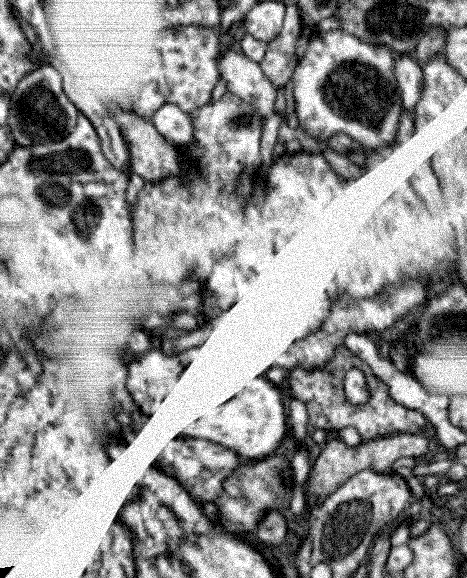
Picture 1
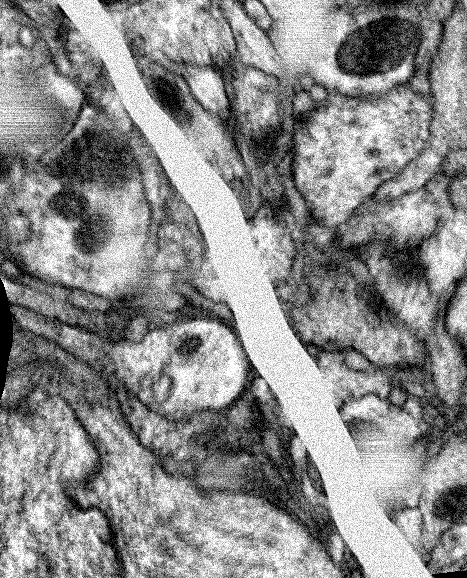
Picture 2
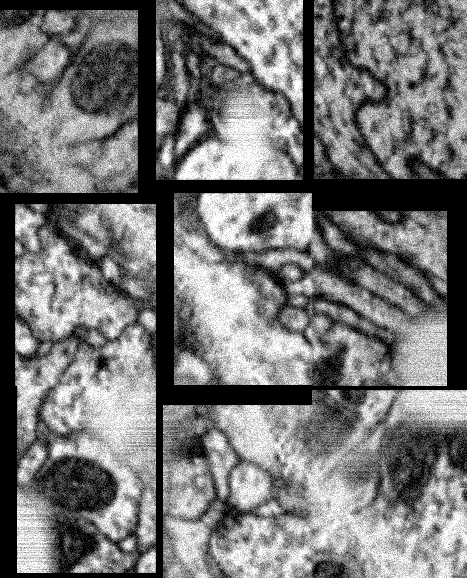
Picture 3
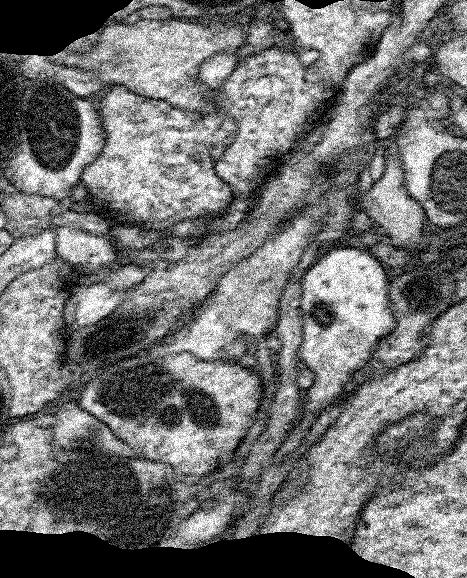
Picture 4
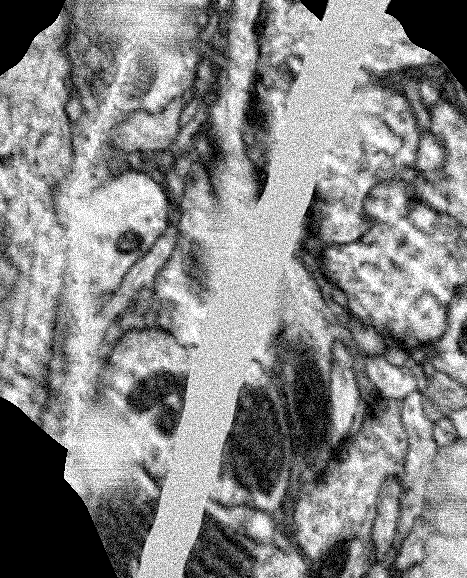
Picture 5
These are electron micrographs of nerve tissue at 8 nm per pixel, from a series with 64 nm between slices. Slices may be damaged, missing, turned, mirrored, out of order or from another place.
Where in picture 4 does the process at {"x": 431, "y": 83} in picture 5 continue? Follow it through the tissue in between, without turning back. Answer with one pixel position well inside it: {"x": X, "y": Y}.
{"x": 261, "y": 35}

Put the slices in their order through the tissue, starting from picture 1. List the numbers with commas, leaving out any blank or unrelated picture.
1, 2, 3, 4, 5

